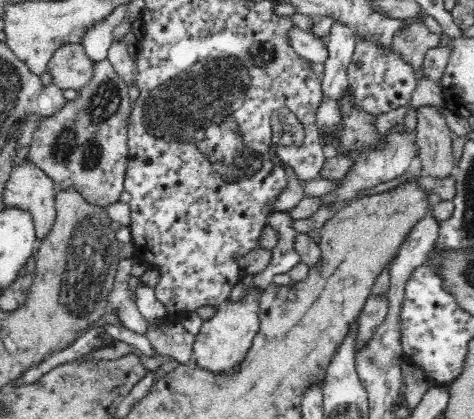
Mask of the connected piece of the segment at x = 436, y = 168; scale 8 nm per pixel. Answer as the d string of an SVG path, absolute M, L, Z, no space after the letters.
M423 105L415 109L415 119L414 144L425 174L440 179L451 175L457 167L451 153L453 133L442 110L435 105Z

